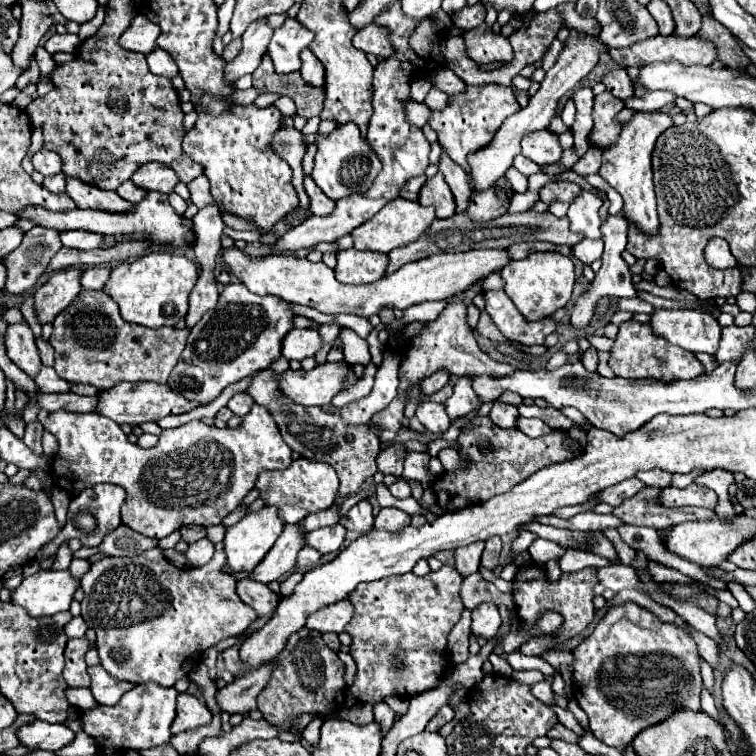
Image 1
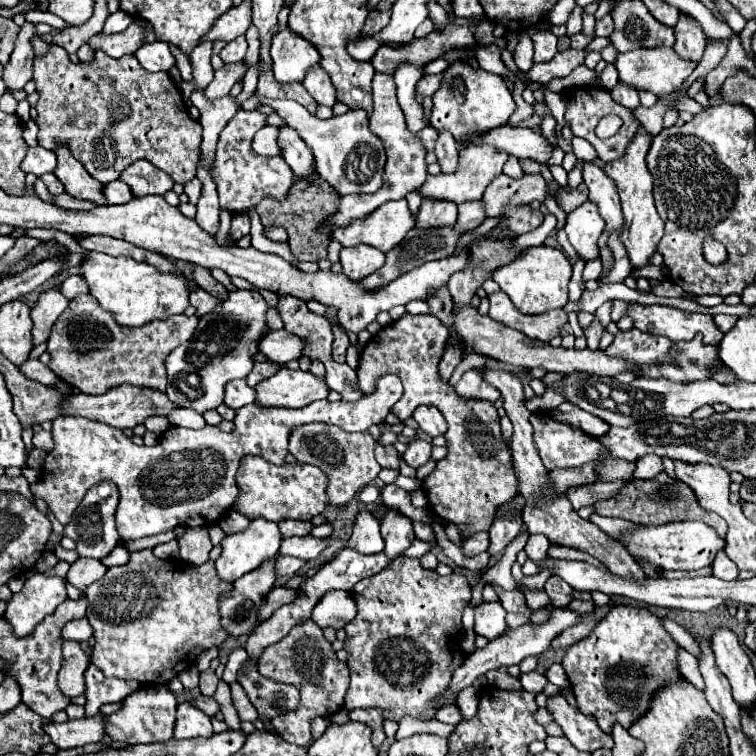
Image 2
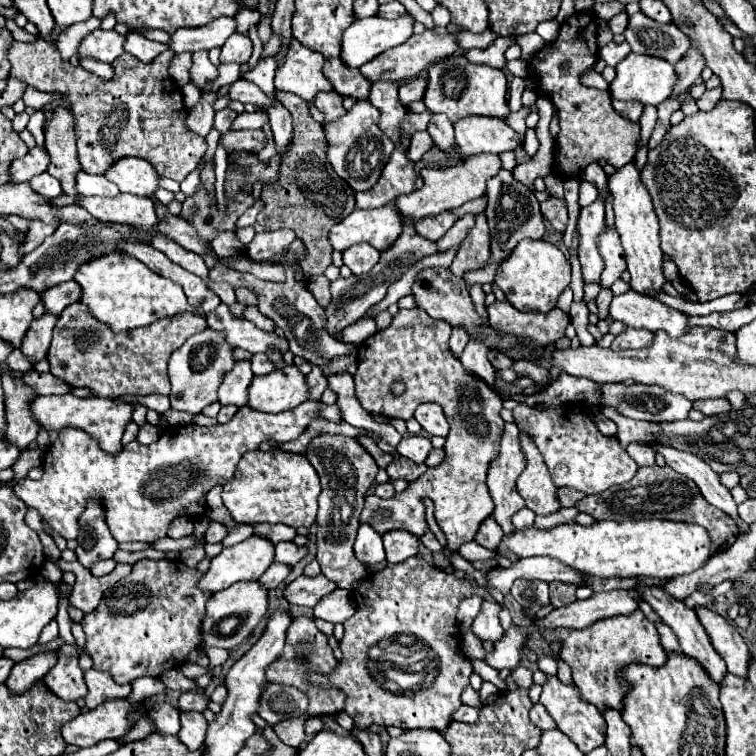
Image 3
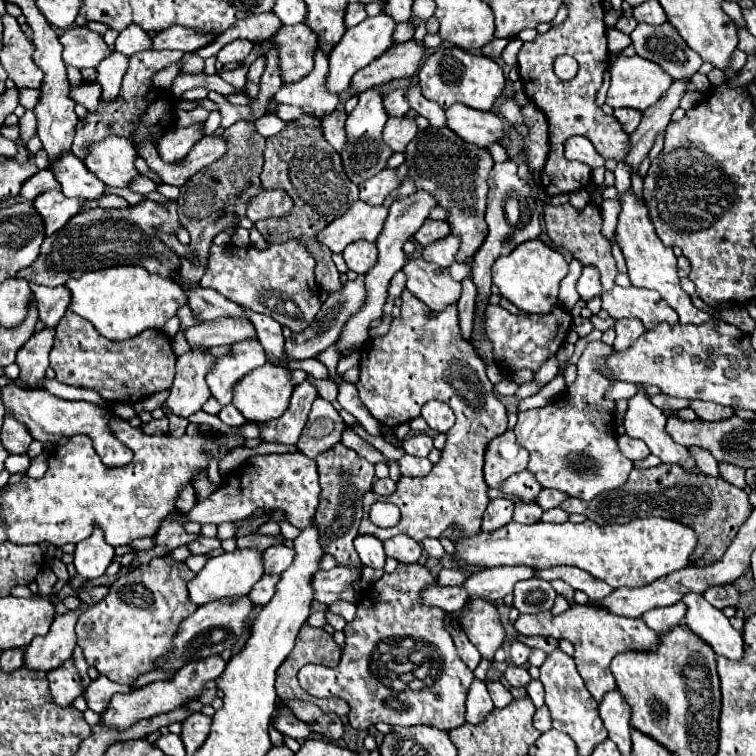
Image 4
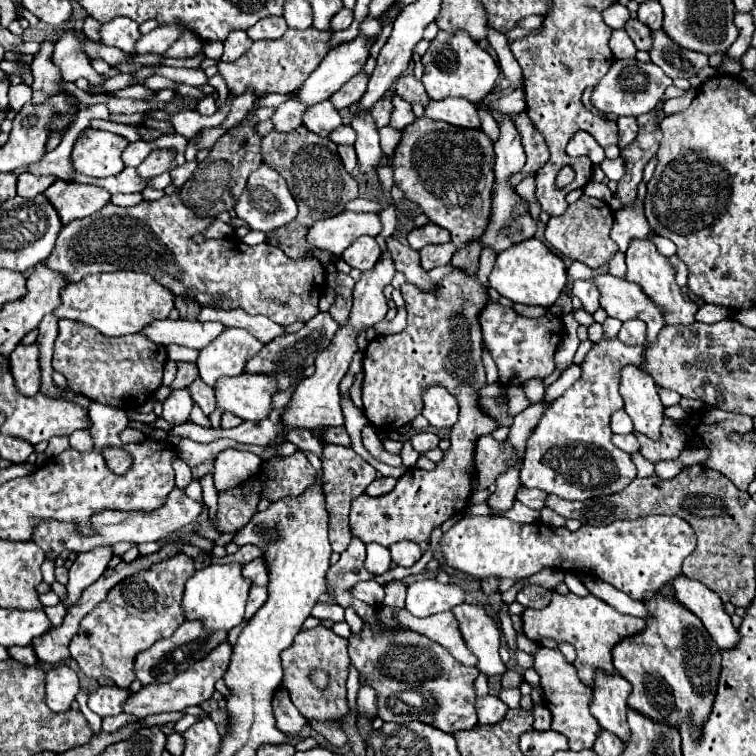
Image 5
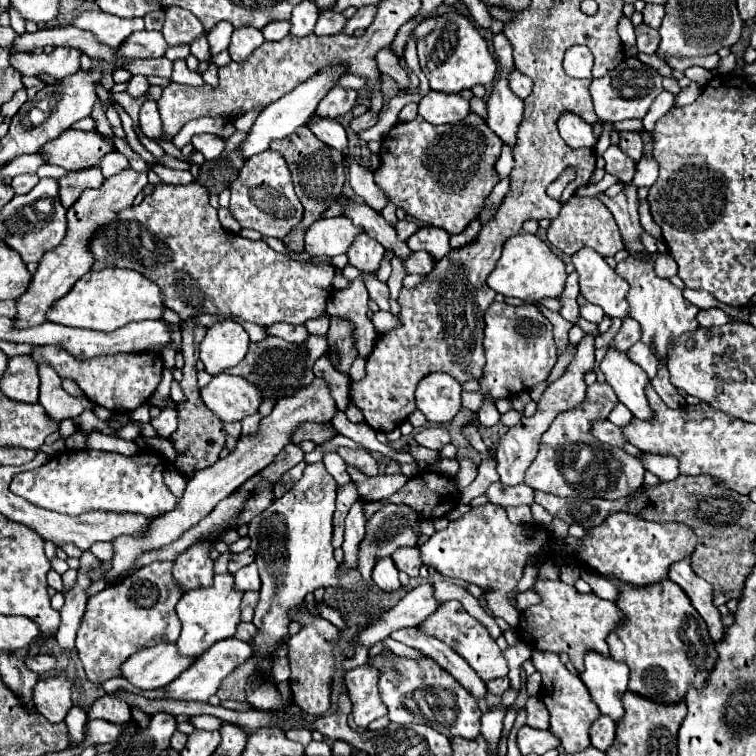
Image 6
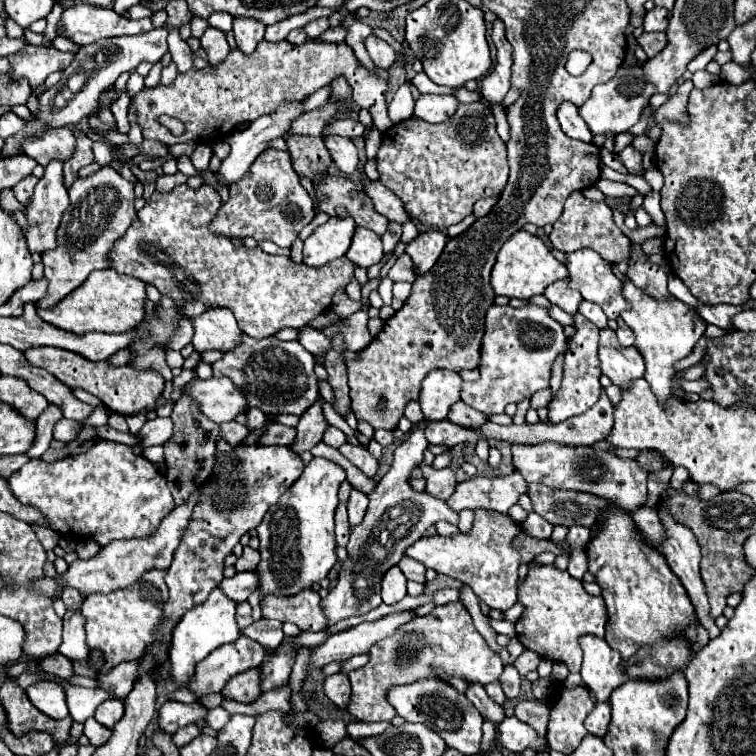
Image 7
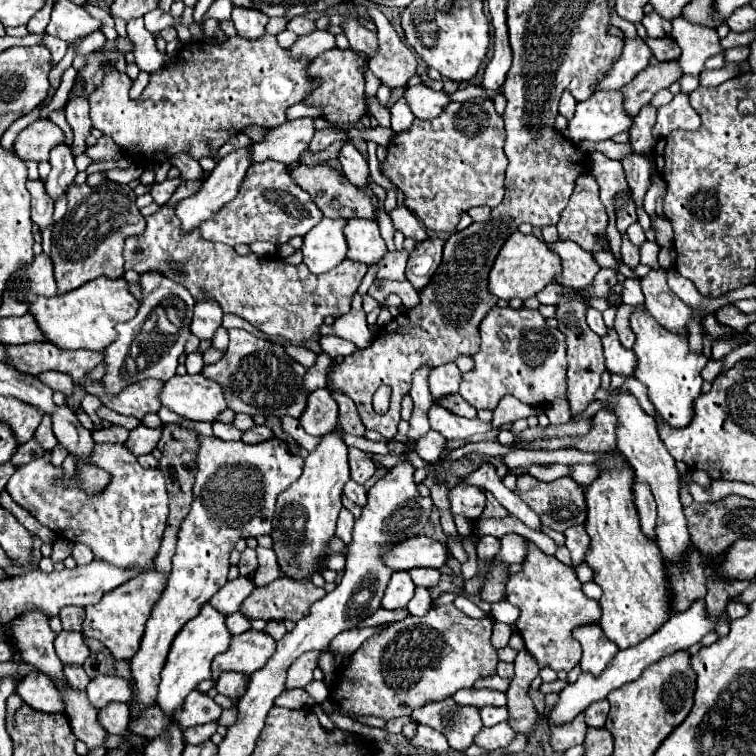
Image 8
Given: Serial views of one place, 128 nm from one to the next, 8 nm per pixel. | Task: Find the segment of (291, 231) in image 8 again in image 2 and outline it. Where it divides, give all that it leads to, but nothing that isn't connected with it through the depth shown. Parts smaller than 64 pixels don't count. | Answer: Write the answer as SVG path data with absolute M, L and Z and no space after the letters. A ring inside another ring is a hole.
M239 213L232 219L228 238L230 240L240 240L250 232L250 217L247 213Z

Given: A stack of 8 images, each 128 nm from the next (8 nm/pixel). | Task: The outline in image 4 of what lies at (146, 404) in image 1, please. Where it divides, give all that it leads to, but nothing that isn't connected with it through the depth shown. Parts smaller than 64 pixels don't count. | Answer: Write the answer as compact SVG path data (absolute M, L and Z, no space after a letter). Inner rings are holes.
M14 384L2 388L2 400L4 400L6 408L12 410L14 418L20 420L22 424L26 424L26 428L28 428L28 432L34 440L56 442L62 436L68 438L68 436L74 436L74 434L86 434L88 438L92 438L94 450L98 452L100 460L108 468L128 464L132 460L132 452L128 450L128 446L124 446L116 436L112 436L114 432L108 426L110 424L110 420L108 420L110 414L106 414L106 410L96 406L96 404L62 400L62 398L50 394L48 390L24 390L24 388L18 388Z

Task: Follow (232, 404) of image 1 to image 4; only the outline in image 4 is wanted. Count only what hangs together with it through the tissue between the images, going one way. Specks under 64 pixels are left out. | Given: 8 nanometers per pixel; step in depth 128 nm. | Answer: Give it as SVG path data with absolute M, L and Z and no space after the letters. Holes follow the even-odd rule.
M246 340L244 344L232 344L232 354L222 356L212 366L212 372L206 376L212 396L222 404L232 402L234 386L250 374L254 368L266 362L264 350L260 348L258 340Z

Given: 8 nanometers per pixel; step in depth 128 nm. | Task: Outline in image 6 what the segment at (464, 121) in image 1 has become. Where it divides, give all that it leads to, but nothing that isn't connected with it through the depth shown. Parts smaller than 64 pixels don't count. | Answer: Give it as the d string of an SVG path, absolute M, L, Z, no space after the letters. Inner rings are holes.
M456 10L438 16L436 28L430 32L430 36L418 40L418 60L430 88L444 94L472 90L476 84L486 86L496 76L496 60L492 58L486 40L480 36L474 22L468 16L460 16Z

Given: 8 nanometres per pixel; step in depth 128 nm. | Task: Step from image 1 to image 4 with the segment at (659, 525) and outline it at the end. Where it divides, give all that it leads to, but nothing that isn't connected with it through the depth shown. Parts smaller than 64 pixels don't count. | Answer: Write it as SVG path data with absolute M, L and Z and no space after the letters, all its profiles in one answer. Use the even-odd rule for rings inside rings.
M660 464L656 468L634 468L628 482L616 490L608 490L598 494L594 500L586 502L580 498L568 498L564 504L560 504L562 510L568 514L584 514L588 520L604 526L604 524L626 524L634 518L672 518L678 520L690 528L700 538L700 546L696 546L696 552L692 556L692 564L714 564L720 560L722 552L730 546L734 540L740 524L750 516L752 506L748 502L748 494L732 484L728 484L722 478L710 478L710 476L688 476L688 472Z

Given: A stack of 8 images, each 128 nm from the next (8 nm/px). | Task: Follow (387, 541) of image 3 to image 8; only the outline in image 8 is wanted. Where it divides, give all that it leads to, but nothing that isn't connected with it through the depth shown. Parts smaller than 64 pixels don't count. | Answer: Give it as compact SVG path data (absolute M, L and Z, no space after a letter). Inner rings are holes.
M410 568L408 574L416 586L426 586L426 588L436 586L440 580L438 570L434 570L434 568Z

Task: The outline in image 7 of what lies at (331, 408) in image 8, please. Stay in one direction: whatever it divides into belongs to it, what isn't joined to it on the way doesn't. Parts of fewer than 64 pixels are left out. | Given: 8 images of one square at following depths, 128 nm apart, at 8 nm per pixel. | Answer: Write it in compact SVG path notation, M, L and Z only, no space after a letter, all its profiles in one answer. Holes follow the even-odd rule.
M314 404L312 408L308 408L308 412L304 412L304 416L300 418L296 430L298 436L294 440L294 444L290 446L290 450L294 454L302 454L304 450L310 450L312 446L316 446L322 440L324 430L328 428L328 422L322 416L320 404Z

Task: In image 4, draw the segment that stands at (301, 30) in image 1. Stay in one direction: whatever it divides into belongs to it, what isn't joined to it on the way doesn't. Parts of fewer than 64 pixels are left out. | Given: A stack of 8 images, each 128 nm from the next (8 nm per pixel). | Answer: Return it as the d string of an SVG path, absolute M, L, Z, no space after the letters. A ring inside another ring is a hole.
M316 50L312 72L298 82L282 84L282 88L274 94L276 102L302 106L308 114L316 114L318 118L322 118L324 114L332 112L338 104L338 94L326 88L326 74L328 74L328 56Z

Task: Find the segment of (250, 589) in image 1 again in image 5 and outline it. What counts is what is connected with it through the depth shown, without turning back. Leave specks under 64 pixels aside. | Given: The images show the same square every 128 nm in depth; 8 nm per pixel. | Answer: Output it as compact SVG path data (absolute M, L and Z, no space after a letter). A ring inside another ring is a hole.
M354 536L348 550L340 556L340 560L334 566L330 566L326 574L326 584L328 584L328 594L336 604L340 604L342 608L354 608L356 614L370 624L370 628L378 630L380 622L376 620L374 608L352 596L352 588L358 582L372 578L372 574L364 568L364 556L366 556L364 542L356 540Z

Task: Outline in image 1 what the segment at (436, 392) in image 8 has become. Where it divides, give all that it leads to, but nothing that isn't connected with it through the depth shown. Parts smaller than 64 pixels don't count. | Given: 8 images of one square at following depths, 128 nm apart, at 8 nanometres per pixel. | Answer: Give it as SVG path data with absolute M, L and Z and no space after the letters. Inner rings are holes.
M422 402L416 410L416 416L418 420L426 426L428 432L434 432L434 434L442 434L448 430L450 426L450 420L448 420L448 414L444 412L444 404L436 404L436 402Z

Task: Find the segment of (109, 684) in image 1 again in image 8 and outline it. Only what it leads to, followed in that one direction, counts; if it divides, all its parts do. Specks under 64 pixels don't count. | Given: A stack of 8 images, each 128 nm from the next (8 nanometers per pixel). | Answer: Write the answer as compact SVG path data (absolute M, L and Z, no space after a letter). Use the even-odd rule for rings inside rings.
M122 702L108 704L98 712L98 722L110 734L122 734L124 728L128 726L128 718L130 718L128 716L128 704L122 704Z

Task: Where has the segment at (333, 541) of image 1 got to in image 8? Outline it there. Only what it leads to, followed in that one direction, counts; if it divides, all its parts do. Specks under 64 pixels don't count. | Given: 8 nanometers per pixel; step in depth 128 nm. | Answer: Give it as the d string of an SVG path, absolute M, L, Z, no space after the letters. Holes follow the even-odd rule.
M238 576L236 580L228 580L212 598L210 604L214 604L214 608L218 612L224 614L232 614L240 610L240 604L252 594L254 590L254 582L248 580L248 576Z

